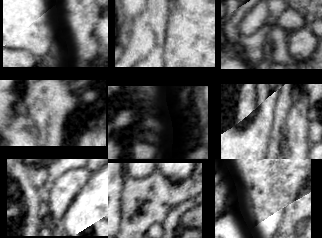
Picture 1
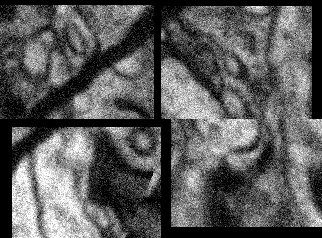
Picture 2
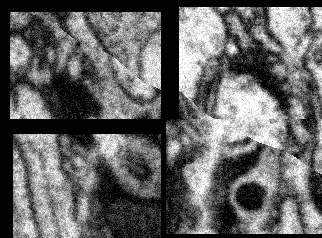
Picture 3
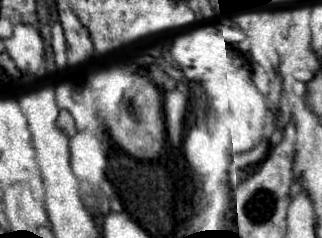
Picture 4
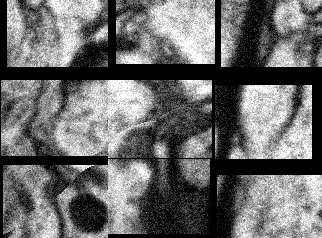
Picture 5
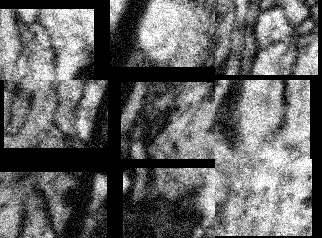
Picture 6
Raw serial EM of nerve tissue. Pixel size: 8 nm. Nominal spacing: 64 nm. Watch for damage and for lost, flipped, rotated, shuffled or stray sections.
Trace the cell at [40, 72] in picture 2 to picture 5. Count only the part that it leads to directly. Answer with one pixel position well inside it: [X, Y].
[288, 19]

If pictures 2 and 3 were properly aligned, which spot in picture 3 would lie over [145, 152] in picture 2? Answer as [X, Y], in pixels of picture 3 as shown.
[144, 179]

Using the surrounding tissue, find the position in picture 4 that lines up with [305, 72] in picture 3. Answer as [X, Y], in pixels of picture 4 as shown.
[269, 48]

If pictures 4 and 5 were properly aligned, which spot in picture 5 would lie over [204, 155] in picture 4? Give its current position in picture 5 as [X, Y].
[134, 181]

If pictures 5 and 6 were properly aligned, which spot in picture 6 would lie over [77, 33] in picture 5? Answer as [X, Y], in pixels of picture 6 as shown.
[76, 53]

